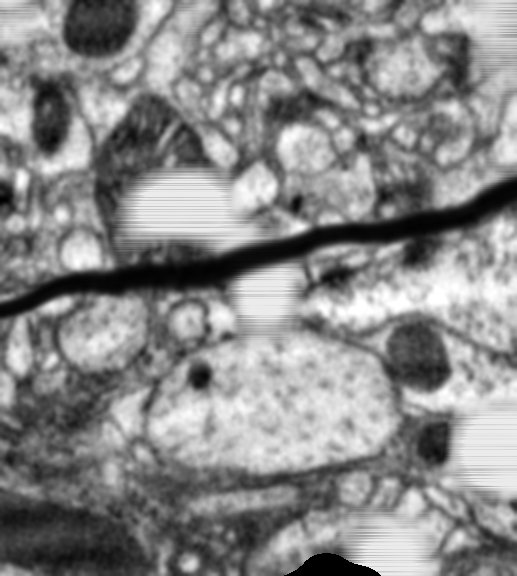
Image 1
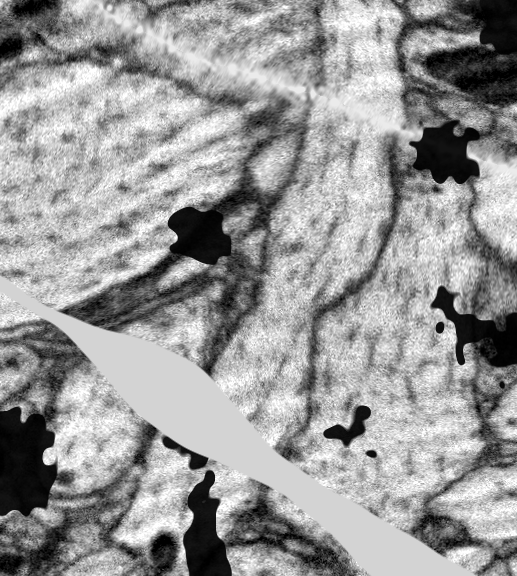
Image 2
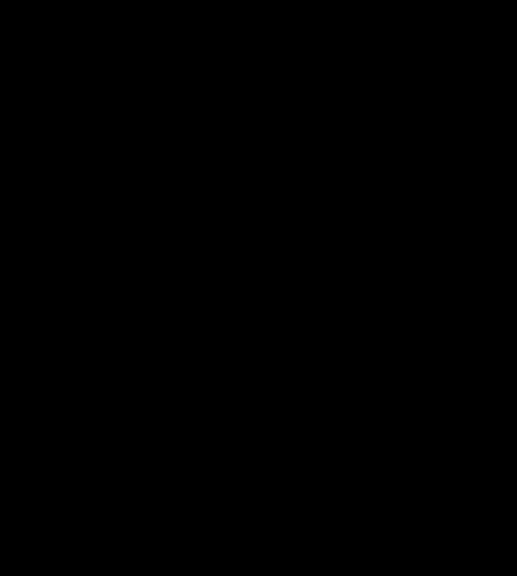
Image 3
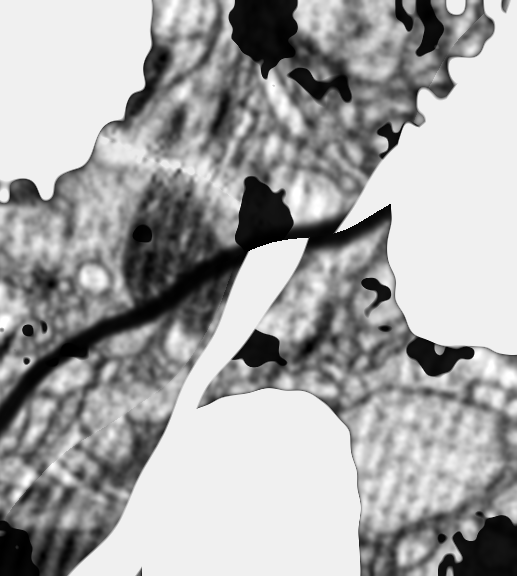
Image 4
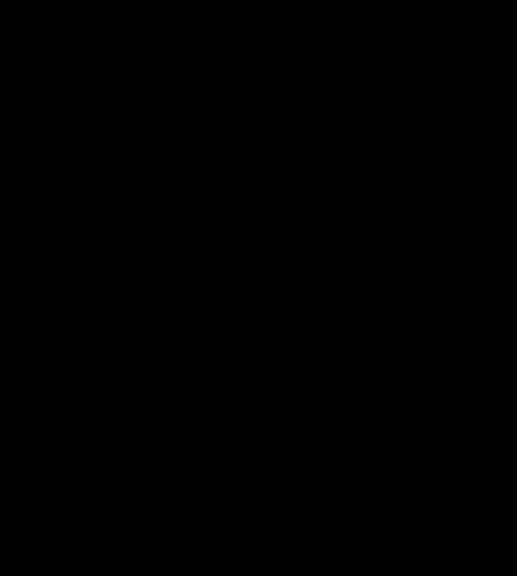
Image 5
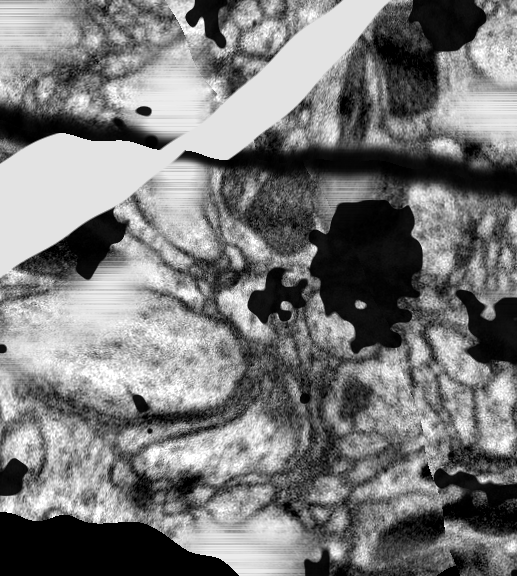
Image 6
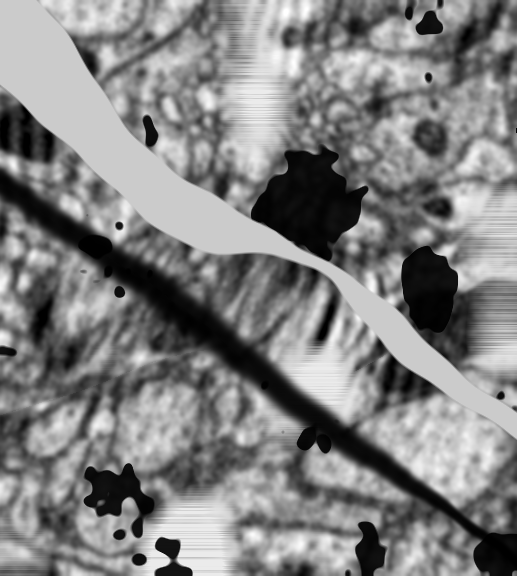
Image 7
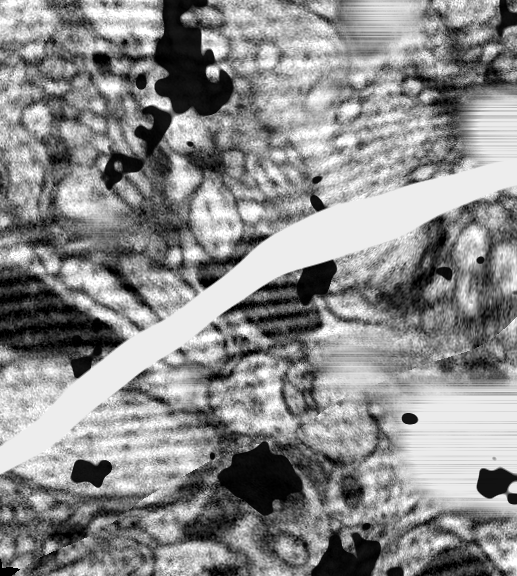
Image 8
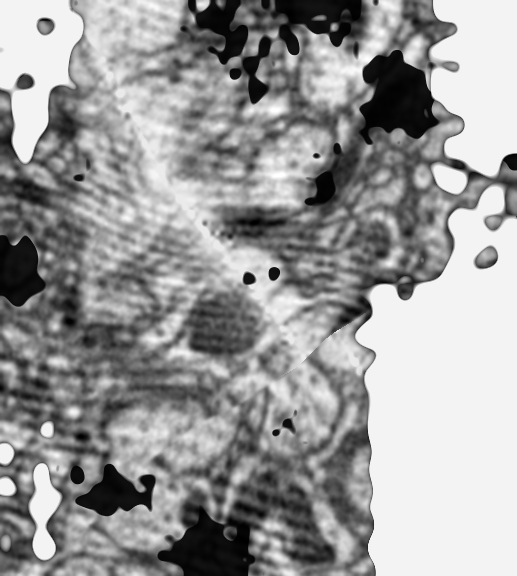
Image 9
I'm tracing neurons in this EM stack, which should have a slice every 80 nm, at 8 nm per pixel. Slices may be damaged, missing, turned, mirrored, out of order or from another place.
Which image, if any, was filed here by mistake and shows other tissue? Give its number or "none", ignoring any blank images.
2

